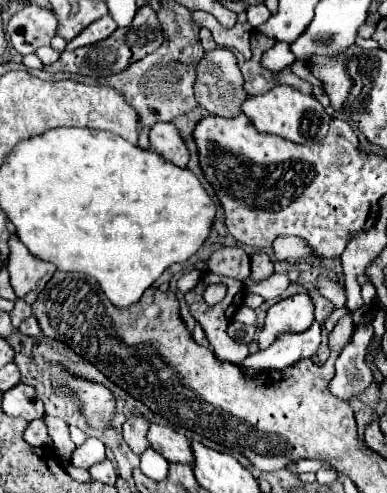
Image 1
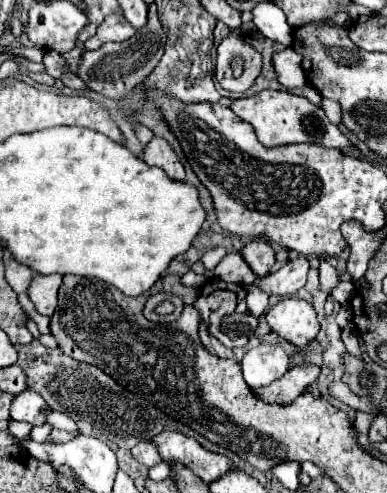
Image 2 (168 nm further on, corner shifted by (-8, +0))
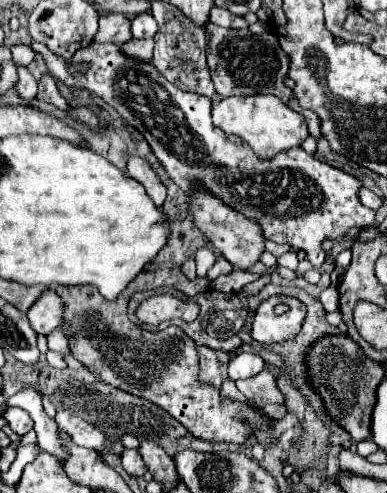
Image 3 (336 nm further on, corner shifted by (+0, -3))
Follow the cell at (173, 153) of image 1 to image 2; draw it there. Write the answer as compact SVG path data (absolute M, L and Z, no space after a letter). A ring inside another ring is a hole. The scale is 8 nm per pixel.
M154 137L144 147L142 159L150 167L160 167L172 181L184 181L184 167L182 167L176 153L170 149L170 145L164 139Z

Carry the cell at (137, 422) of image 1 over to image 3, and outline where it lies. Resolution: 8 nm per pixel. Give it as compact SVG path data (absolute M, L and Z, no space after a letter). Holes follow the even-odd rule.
M124 448L124 452L122 452L122 466L132 476L142 476L148 470L142 456L136 450L128 450L128 448Z

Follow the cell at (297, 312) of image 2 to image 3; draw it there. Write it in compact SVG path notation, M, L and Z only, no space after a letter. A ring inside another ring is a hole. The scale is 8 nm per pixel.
M272 296L264 300L254 316L252 324L252 338L258 342L284 342L294 338L304 322L306 306L296 298L286 296ZM286 304L288 312L274 314L274 306Z

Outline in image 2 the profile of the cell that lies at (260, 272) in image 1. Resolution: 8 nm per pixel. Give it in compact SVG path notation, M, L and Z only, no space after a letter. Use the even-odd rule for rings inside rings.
M254 239L248 241L242 249L240 255L244 257L244 261L250 265L250 269L258 275L258 277L266 277L270 267L274 265L274 249L270 247L268 241L264 239Z

